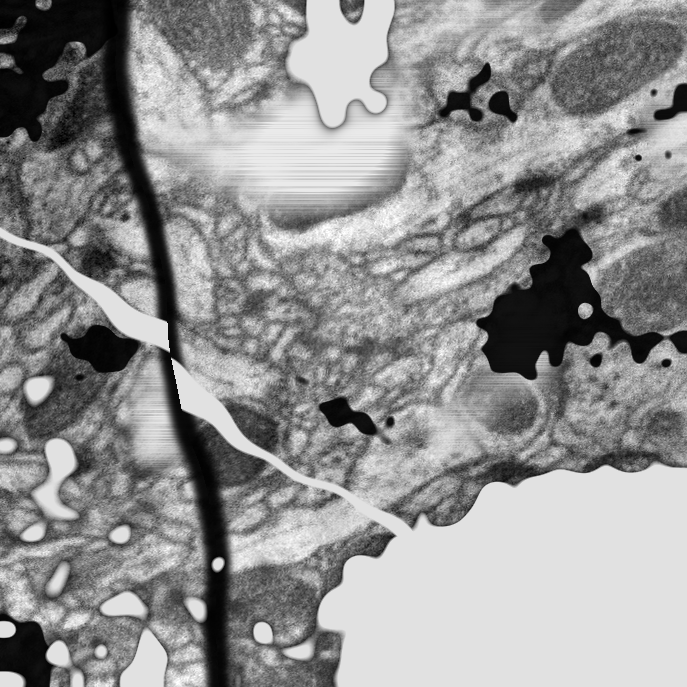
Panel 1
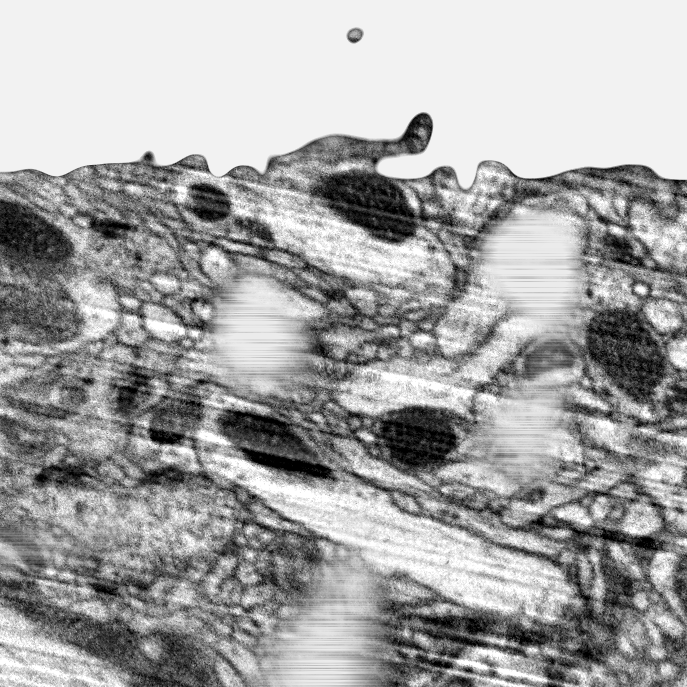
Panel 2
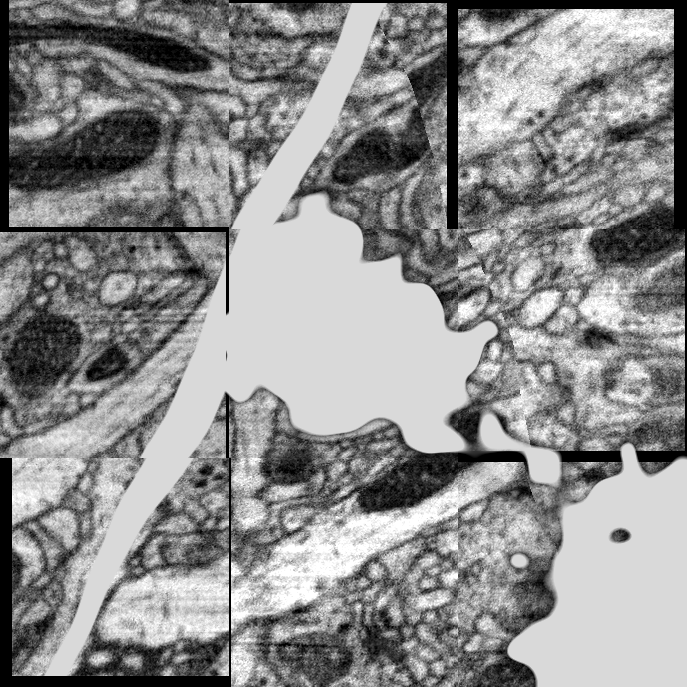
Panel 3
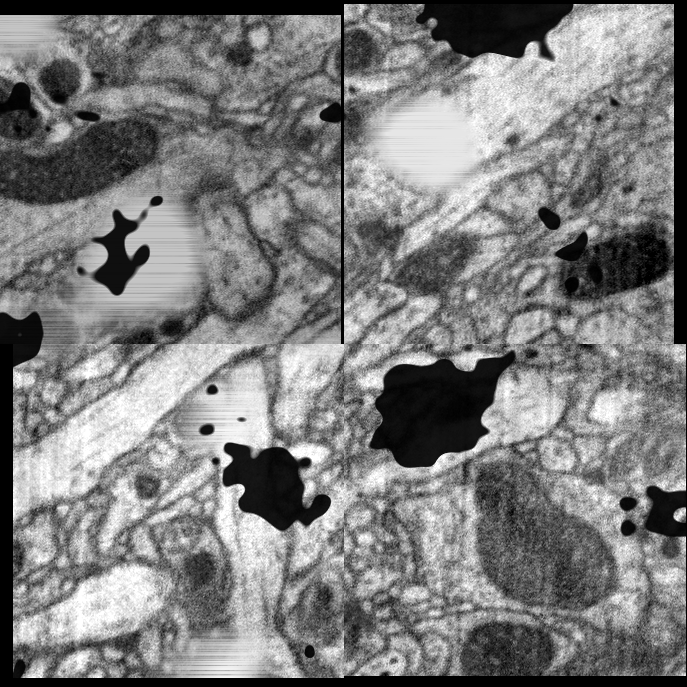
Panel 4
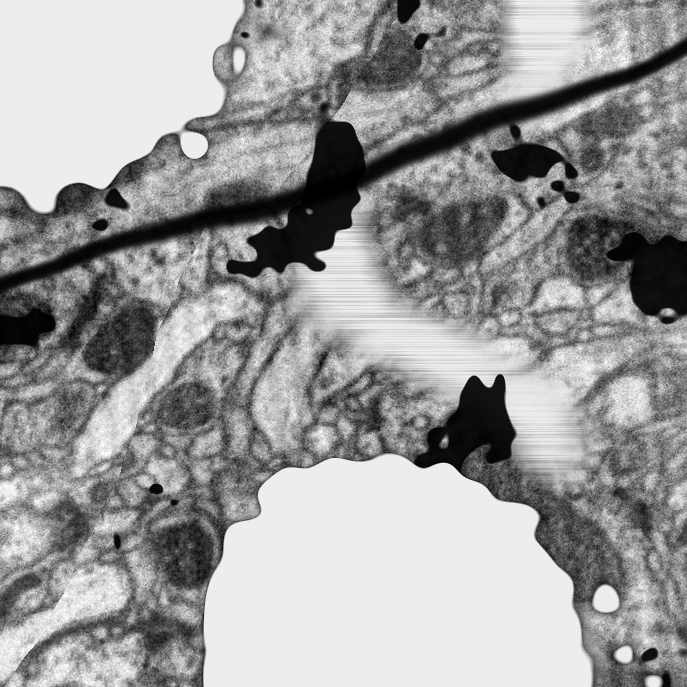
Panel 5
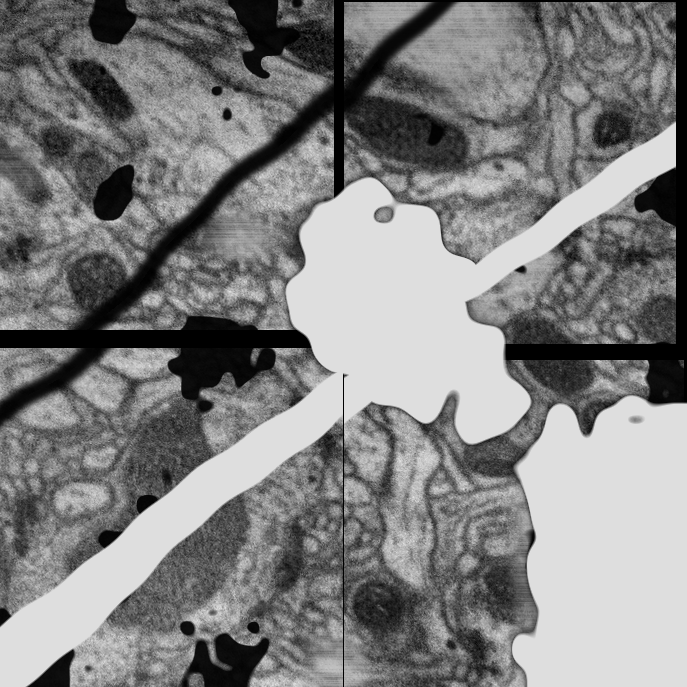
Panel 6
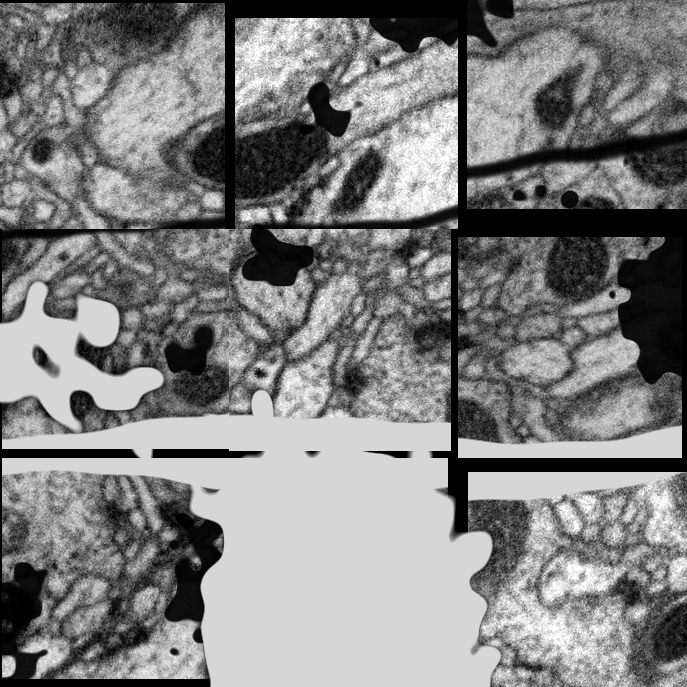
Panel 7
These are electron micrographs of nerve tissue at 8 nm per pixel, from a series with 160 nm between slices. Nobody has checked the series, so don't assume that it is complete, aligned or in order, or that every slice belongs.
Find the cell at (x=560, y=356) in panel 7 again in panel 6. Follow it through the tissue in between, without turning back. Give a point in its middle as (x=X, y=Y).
(x=139, y=360)

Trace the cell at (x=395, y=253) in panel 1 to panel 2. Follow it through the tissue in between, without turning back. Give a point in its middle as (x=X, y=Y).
(x=252, y=265)

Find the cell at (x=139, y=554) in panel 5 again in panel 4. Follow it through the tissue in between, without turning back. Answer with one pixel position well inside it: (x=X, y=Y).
(x=150, y=643)

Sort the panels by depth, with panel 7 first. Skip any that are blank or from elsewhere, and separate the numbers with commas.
7, 6, 5, 4, 3, 2, 1

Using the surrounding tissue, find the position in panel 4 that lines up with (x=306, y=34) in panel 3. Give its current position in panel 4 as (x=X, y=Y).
(x=322, y=36)

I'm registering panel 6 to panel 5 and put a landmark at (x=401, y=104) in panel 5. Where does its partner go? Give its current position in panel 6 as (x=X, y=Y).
(x=303, y=88)

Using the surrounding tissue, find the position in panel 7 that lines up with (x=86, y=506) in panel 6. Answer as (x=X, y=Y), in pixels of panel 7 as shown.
(x=586, y=563)

